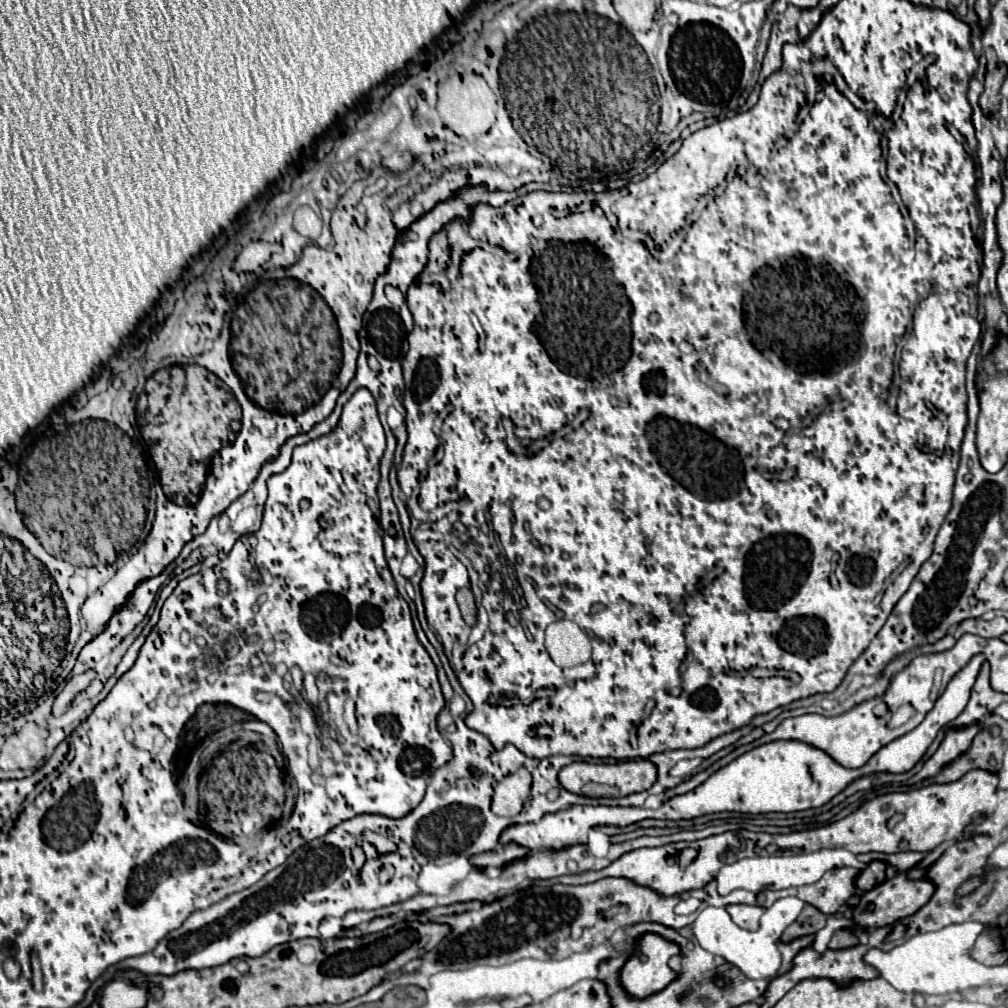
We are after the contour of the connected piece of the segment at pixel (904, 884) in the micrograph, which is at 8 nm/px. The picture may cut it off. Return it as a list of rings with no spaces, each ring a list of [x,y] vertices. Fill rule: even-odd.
[[[899,873],[895,875],[893,879],[889,881],[883,881],[881,885],[873,887],[871,891],[863,893],[861,895],[861,903],[857,905],[857,909],[853,911],[853,925],[855,927],[861,927],[861,929],[873,929],[873,927],[885,927],[885,925],[893,925],[909,915],[913,915],[917,909],[921,909],[933,895],[935,887],[933,883],[929,883],[927,879],[919,879],[919,881],[909,881],[905,877],[905,873]],[[865,901],[871,901],[875,905],[875,909],[871,913],[863,911],[863,905]]]

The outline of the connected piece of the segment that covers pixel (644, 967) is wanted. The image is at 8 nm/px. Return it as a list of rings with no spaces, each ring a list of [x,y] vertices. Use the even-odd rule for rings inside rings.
[[[647,933],[641,939],[639,949],[643,955],[647,955],[647,961],[639,961],[635,955],[629,957],[629,961],[623,967],[621,983],[625,983],[629,995],[645,997],[653,991],[661,991],[661,987],[673,981],[675,973],[669,969],[667,961],[669,957],[679,953],[679,947],[675,943],[665,941],[659,935]]]

